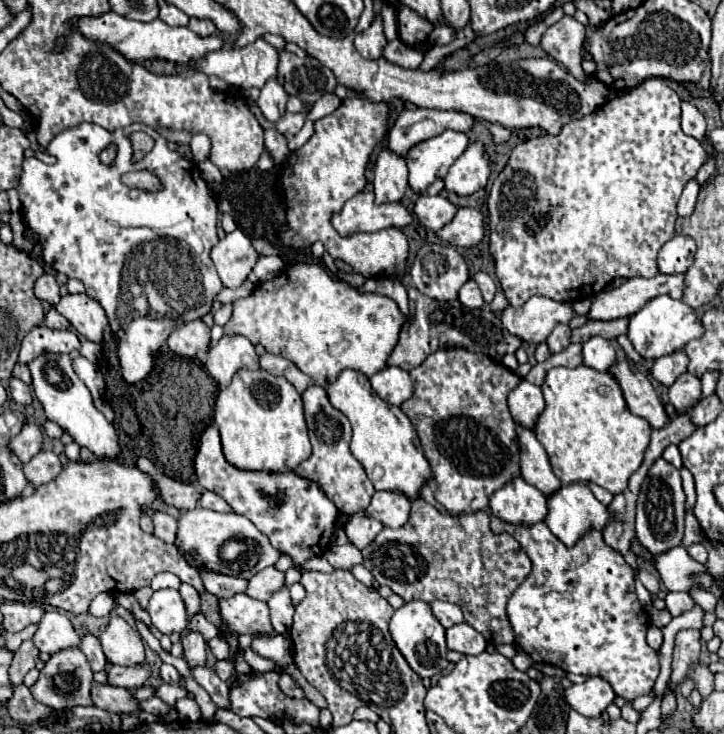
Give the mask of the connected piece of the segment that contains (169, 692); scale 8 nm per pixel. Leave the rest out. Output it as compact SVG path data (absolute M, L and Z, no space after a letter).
M166 683L158 686L155 691L156 697L160 697L160 699L172 707L175 705L176 701L187 697L187 694L188 691L185 688Z

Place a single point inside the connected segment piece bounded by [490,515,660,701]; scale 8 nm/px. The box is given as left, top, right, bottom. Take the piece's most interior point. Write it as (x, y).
(578, 610)

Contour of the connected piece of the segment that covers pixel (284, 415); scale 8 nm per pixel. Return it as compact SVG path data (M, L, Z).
M240 369L234 375L232 383L226 389L220 389L214 409L214 423L222 437L222 451L226 461L242 471L268 471L268 473L294 471L312 453L300 393L288 381L282 381L282 377L274 377L264 369L258 371Z

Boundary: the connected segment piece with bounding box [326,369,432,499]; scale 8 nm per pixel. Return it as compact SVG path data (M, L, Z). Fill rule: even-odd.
M342 371L340 377L326 385L330 403L340 409L352 423L354 437L350 443L352 455L362 463L368 479L374 489L398 491L408 499L416 499L422 487L430 481L432 469L428 459L424 457L418 433L410 419L402 413L400 407L382 401L370 387L370 381L364 373L358 371Z

